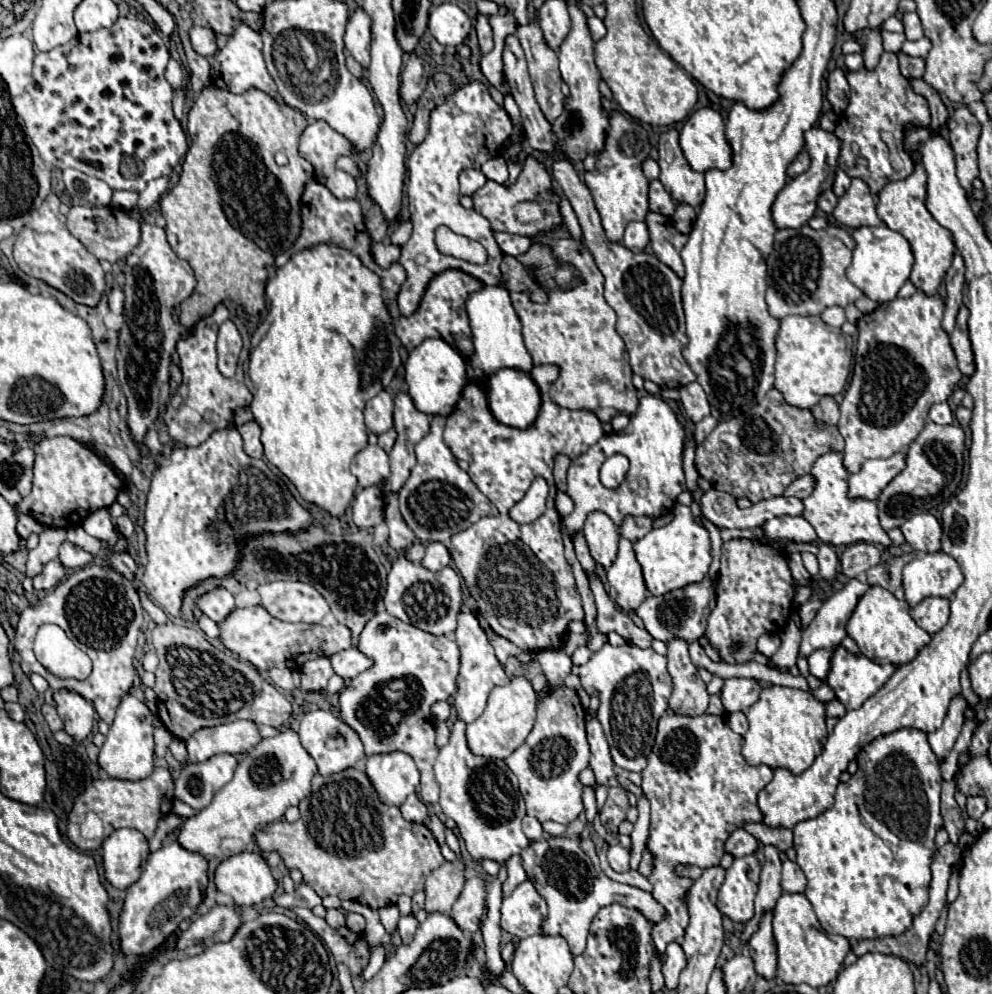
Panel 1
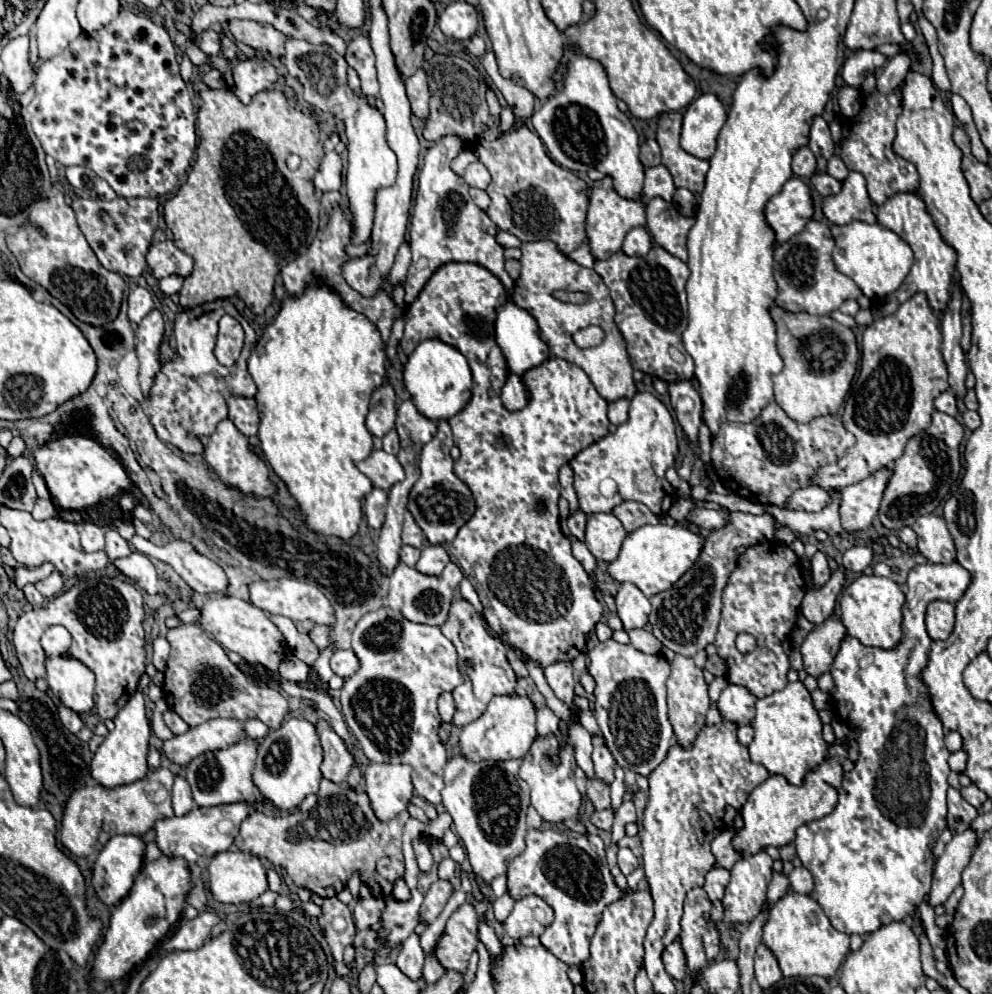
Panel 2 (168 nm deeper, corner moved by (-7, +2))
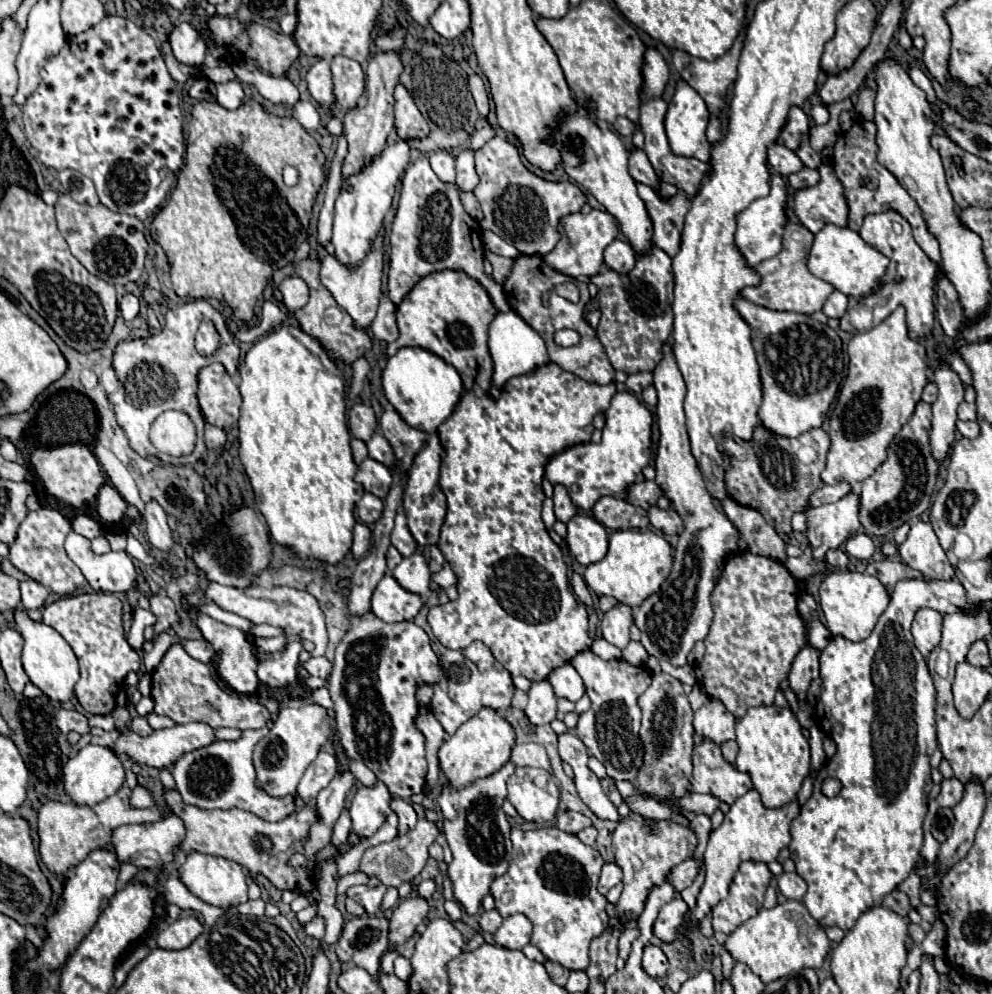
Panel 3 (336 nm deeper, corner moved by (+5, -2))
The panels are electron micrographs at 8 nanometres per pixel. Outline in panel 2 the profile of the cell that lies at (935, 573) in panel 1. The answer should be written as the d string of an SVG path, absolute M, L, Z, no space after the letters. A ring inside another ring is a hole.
M926 563L926 565L916 565L910 571L906 585L908 585L908 591L906 591L906 603L904 603L904 609L902 609L902 639L900 639L900 645L896 645L894 649L876 649L876 647L862 645L856 637L850 637L850 635L846 635L842 645L840 645L840 651L838 651L838 655L836 655L836 659L832 663L832 669L830 669L830 675L834 679L834 689L830 691L830 697L834 701L832 705L834 705L836 715L840 719L844 719L848 725L852 725L852 729L860 729L858 739L856 739L860 755L858 755L858 761L854 763L854 769L850 773L846 773L844 779L842 779L842 787L838 789L838 805L834 807L834 811L824 815L822 819L804 823L802 827L796 829L794 845L796 845L798 857L800 857L802 865L810 873L814 871L814 891L810 895L816 897L818 905L824 909L830 923L838 931L842 931L846 935L858 933L858 935L864 937L864 935L876 931L880 925L890 923L890 921L902 921L906 915L912 915L918 909L918 903L928 893L930 881L932 881L932 869L934 869L932 849L934 849L940 833L946 829L946 789L948 789L946 779L948 779L948 773L950 773L950 767L948 767L950 751L944 747L942 723L936 717L936 713L932 713L932 703L928 701L928 693L924 689L924 683L920 681L920 669L924 669L924 665L928 663L928 649L930 649L930 643L932 643L932 639L928 637L926 627L924 627L924 611L926 611L926 605L930 601L934 601L934 599L952 599L952 603L956 603L964 595L966 587L970 585L970 573L958 563L950 563L950 565Z

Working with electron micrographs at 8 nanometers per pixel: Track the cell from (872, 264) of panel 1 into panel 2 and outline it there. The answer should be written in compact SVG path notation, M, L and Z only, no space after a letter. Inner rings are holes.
M852 221L848 225L832 225L832 237L836 243L832 253L834 267L848 275L868 299L886 299L900 287L912 267L914 255L908 243L878 223L870 225L864 221Z

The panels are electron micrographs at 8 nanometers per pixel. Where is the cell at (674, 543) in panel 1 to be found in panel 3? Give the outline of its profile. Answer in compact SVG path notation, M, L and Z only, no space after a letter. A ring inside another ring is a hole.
M636 529L614 531L610 535L610 549L606 557L586 567L584 581L598 595L610 595L630 607L638 607L646 597L656 593L660 585L666 581L666 577L672 571L672 561L674 561L672 547L664 537L652 531Z

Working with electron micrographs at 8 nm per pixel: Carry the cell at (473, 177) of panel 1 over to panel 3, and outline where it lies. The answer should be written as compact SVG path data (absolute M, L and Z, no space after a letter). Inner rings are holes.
M472 147L464 149L456 157L456 183L464 191L474 191L478 185L478 175L474 169L474 151Z

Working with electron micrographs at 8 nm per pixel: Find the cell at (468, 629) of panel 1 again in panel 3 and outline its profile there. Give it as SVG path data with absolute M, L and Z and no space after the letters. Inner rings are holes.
M436 589L428 599L426 599L426 607L418 613L418 617L414 619L416 625L420 625L428 637L432 639L432 649L436 651L436 655L440 657L440 663L442 663L442 673L444 677L448 679L446 681L446 687L448 691L446 693L434 693L434 699L432 699L432 705L430 705L430 711L434 713L434 717L440 721L440 725L444 727L444 731L448 735L454 735L456 729L466 721L470 719L472 715L476 715L482 707L490 707L490 709L496 709L496 711L504 711L508 709L510 701L512 701L512 693L514 693L514 685L512 685L512 677L510 673L494 659L492 651L480 643L480 641L474 641L470 647L466 649L448 649L444 647L434 635L432 635L432 629L426 621L426 615L428 611L434 607L434 605L446 605L448 603L448 597L442 589Z

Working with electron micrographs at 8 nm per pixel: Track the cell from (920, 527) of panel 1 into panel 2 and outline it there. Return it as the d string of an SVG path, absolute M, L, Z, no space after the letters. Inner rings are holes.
M922 515L912 529L918 533L918 549L930 563L954 563L956 549L946 527L946 521L938 515Z

